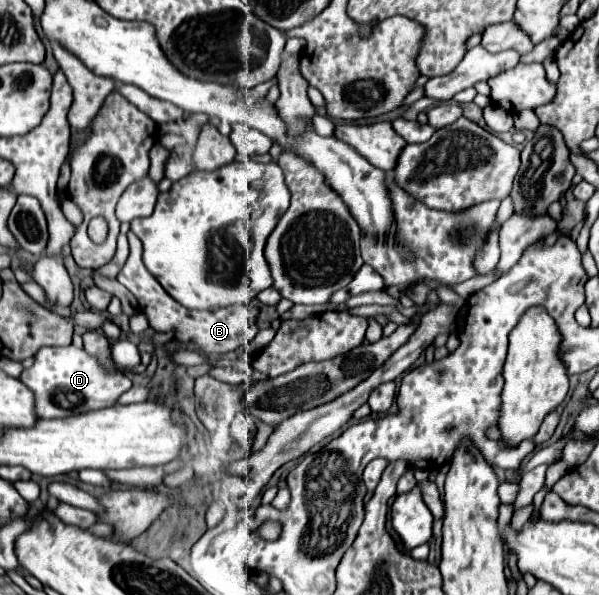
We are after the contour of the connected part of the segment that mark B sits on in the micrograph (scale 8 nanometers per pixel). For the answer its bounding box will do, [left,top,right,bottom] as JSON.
[117,234,259,356]

